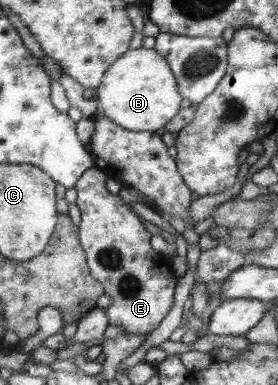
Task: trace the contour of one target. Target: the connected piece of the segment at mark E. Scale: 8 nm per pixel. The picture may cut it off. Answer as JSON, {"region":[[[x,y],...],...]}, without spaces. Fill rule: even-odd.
{"region":[[[91,167],[82,173],[74,184],[76,189],[76,206],[80,212],[80,222],[77,225],[80,234],[80,243],[84,248],[85,261],[94,278],[102,282],[106,296],[111,298],[111,303],[105,309],[108,325],[120,327],[126,334],[146,334],[158,326],[172,304],[174,292],[174,274],[170,270],[170,262],[160,253],[154,252],[150,246],[150,232],[144,230],[140,220],[122,204],[118,195],[112,196],[106,190],[105,184],[108,176],[98,168]]]}

